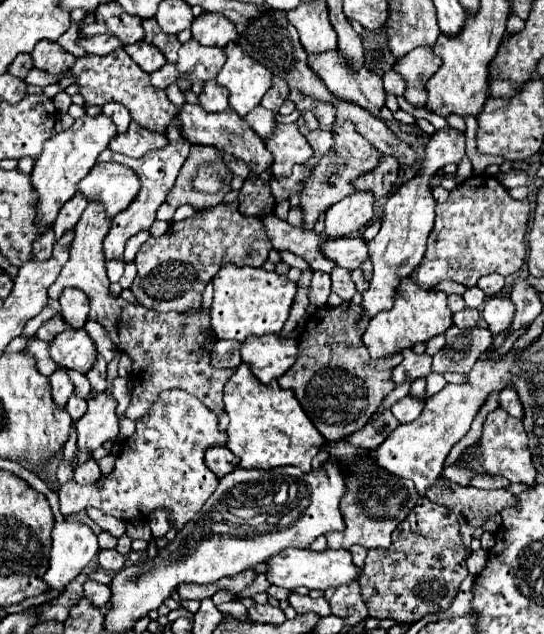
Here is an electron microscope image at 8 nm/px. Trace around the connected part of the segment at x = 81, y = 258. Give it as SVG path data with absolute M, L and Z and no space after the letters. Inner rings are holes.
M88 203L88 207L84 209L82 217L78 219L78 223L74 227L74 241L72 241L69 260L56 281L48 289L50 299L58 300L68 286L86 291L94 309L108 309L114 305L114 299L108 293L110 281L108 281L106 267L104 267L106 259L104 259L103 252L104 237L108 235L110 225L112 225L112 219L108 219L108 215L104 215L104 207L100 207L98 203ZM86 275L88 275L88 279L86 279ZM96 285L100 285L100 287L96 287Z

